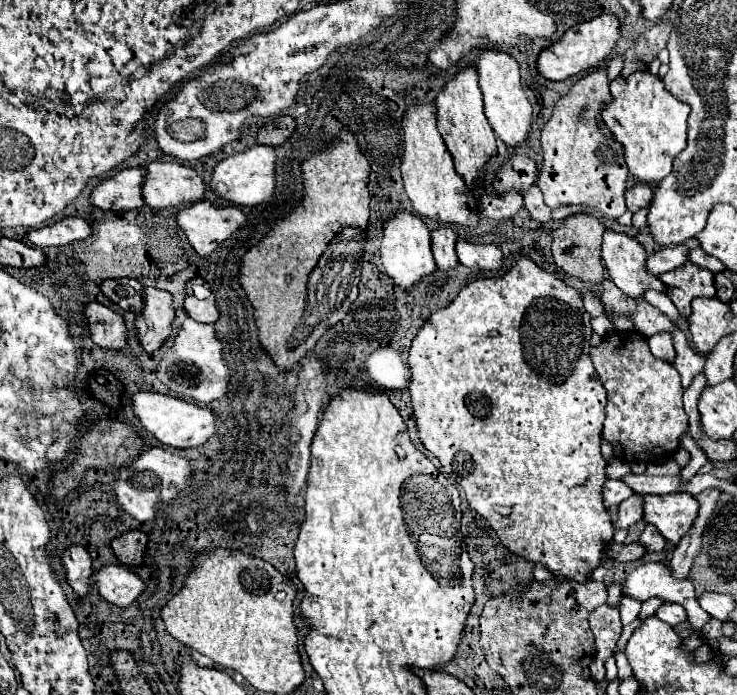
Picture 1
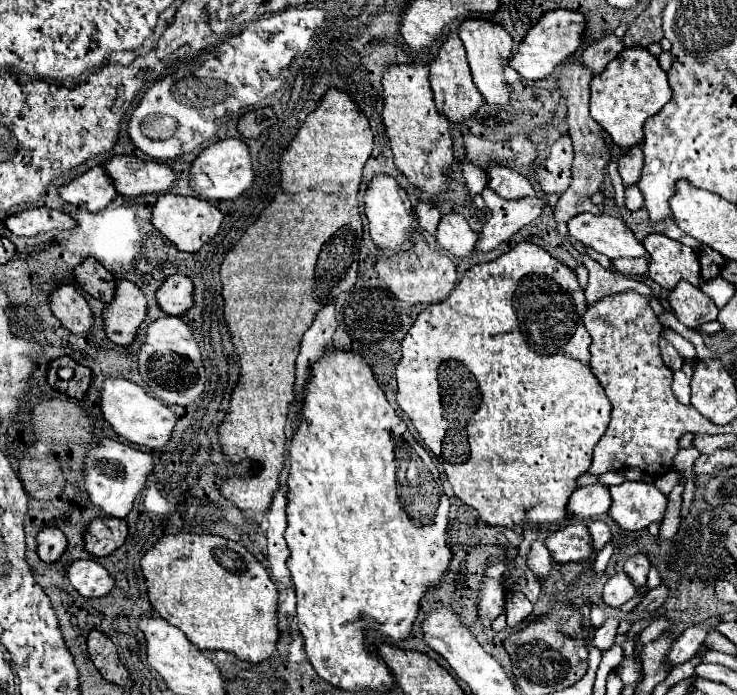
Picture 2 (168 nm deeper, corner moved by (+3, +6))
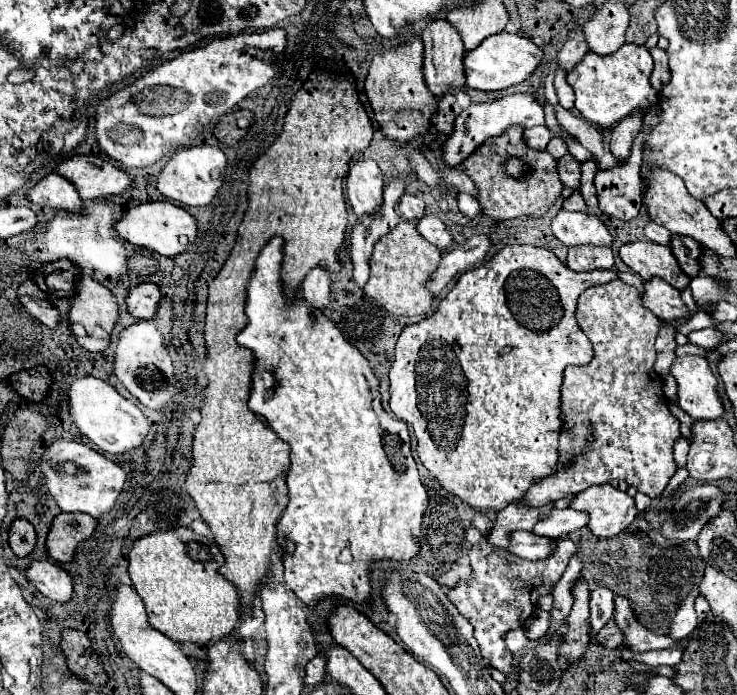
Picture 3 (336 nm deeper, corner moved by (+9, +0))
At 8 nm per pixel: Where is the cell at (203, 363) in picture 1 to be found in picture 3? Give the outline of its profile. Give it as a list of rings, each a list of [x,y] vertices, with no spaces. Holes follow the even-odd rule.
[[[137,321],[119,335],[119,345],[115,351],[115,375],[127,387],[127,391],[149,409],[165,407],[179,393],[167,341],[153,321]]]

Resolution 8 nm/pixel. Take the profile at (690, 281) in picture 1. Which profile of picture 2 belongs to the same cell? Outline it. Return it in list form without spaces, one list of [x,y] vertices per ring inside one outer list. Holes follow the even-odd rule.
[[[661,233],[647,235],[643,247],[649,253],[649,277],[663,289],[671,291],[681,279],[687,283],[701,283],[699,257],[691,247]]]

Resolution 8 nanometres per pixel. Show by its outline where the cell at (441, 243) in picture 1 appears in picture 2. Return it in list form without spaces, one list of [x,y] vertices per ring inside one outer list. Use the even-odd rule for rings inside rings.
[[[417,201],[415,205],[415,215],[417,215],[417,221],[421,225],[421,229],[427,233],[427,235],[435,235],[435,225],[439,223],[439,209],[431,203],[425,203],[425,201]]]

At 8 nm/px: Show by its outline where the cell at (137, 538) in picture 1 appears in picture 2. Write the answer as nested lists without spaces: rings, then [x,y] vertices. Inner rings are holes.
[[[93,519],[87,529],[83,531],[85,545],[83,549],[95,557],[105,557],[113,553],[119,545],[123,545],[127,535],[127,523],[125,519]]]

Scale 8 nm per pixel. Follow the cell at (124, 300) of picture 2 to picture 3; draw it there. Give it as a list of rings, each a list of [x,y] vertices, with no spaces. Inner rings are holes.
[[[89,275],[79,277],[79,291],[71,299],[69,319],[81,323],[87,337],[77,337],[87,351],[105,351],[111,343],[111,331],[119,319],[119,305],[115,295]]]

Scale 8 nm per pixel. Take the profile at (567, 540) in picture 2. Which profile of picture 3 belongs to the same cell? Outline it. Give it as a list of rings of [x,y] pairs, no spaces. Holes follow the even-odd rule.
[[[515,531],[511,533],[509,551],[521,559],[547,559],[557,549],[557,539],[543,539],[541,535],[533,535],[533,531]]]

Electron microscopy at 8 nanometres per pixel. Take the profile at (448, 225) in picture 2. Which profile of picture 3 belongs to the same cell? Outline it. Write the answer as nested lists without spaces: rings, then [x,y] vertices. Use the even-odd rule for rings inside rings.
[[[425,215],[425,217],[417,223],[417,231],[419,231],[429,243],[433,243],[435,247],[439,247],[439,249],[443,249],[443,251],[449,249],[449,245],[453,243],[453,237],[451,237],[447,225],[445,225],[439,217],[435,217],[435,215]]]

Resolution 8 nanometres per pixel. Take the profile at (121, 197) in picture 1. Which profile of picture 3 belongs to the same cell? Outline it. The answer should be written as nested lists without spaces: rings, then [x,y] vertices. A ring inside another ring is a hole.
[[[49,173],[27,193],[27,197],[39,207],[53,207],[69,213],[83,211],[83,199],[77,195],[77,189],[59,173]]]

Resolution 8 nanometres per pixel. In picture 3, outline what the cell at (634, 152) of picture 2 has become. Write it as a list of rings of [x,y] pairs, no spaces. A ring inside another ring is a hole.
[[[641,111],[639,113],[633,113],[631,117],[623,119],[619,125],[613,127],[611,131],[611,143],[609,143],[609,149],[611,153],[619,159],[619,161],[627,161],[629,155],[631,155],[631,145],[633,145],[633,139],[637,137],[641,125],[643,125],[643,119],[641,119]]]

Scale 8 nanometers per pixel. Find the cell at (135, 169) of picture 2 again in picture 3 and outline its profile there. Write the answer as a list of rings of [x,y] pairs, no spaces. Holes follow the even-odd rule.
[[[77,155],[59,163],[57,171],[77,187],[83,201],[123,195],[135,183],[127,171],[121,171],[99,155]]]

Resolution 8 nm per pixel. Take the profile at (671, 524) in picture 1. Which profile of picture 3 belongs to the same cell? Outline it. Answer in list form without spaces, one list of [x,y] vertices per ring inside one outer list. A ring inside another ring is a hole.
[[[611,485],[589,487],[571,503],[573,509],[589,513],[589,529],[597,537],[615,537],[639,515],[635,499]]]

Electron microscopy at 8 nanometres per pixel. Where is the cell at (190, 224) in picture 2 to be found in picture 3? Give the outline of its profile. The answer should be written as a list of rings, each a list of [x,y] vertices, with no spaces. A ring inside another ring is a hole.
[[[149,201],[143,205],[137,205],[133,209],[127,211],[125,217],[121,217],[121,221],[115,225],[117,233],[139,247],[147,247],[159,255],[165,257],[175,257],[179,253],[185,251],[185,247],[189,245],[189,241],[197,239],[197,219],[187,213],[183,207],[171,203],[171,201]]]

